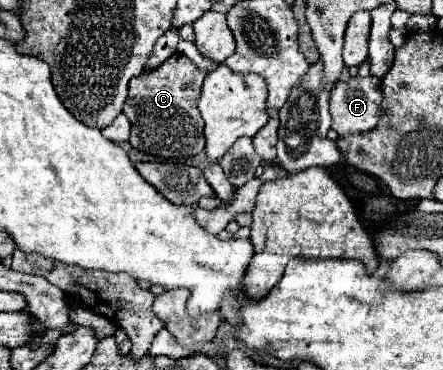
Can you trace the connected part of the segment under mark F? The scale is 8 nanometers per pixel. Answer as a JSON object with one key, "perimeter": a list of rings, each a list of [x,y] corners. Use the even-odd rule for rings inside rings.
{"perimeter":[[[348,77],[340,79],[330,97],[332,129],[338,135],[364,133],[378,125],[380,119],[380,91],[378,77]]]}

